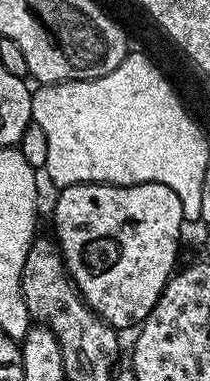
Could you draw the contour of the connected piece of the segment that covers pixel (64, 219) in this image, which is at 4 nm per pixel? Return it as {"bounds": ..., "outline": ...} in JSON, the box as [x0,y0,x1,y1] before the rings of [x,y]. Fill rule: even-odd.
{"bounds":[52,183,185,331],"outline":[[[163,183],[66,185],[58,193],[61,194],[53,205],[52,232],[61,248],[65,269],[76,283],[81,298],[118,331],[140,326],[175,272],[173,264],[177,261],[177,244],[181,241],[181,225],[185,221],[179,195]]]}

